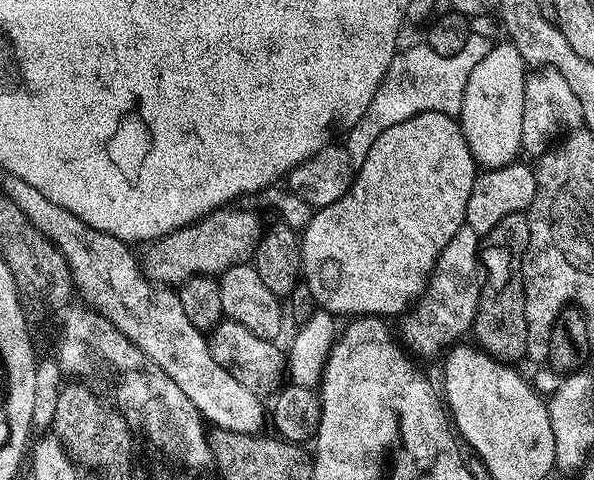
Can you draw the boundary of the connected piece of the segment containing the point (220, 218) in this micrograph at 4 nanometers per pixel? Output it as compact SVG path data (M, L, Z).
M223 207L215 213L209 213L200 221L193 221L188 227L172 231L168 235L158 238L149 246L146 254L141 254L140 264L143 273L151 283L165 285L167 287L180 287L185 281L193 277L217 278L224 271L228 271L237 265L245 265L254 256L254 248L264 232L264 224L254 213L246 209L234 209L238 207Z

